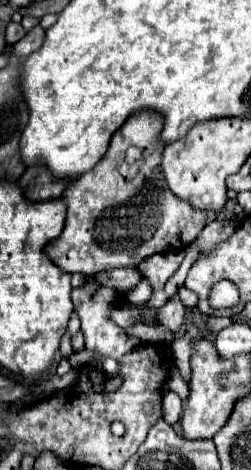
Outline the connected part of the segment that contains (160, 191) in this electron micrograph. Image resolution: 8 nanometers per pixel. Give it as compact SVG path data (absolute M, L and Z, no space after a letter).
M153 111L133 113L125 125L113 135L105 157L85 175L71 181L63 193L67 205L67 217L63 233L45 245L49 259L63 269L65 273L83 273L93 275L105 267L135 267L145 257L167 251L181 251L197 237L197 233L209 223L215 221L217 213L193 209L187 201L177 199L165 185L163 175L159 173L159 161L165 145L159 145L159 131L163 119Z

